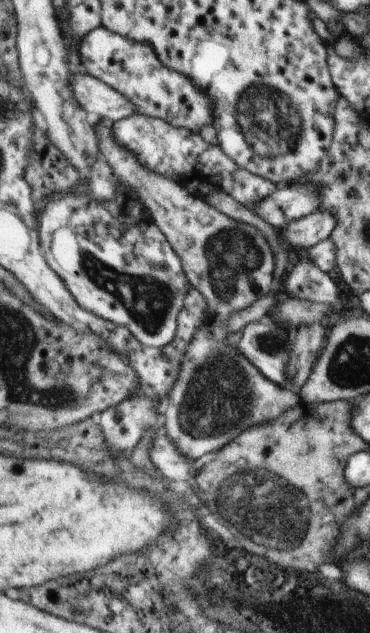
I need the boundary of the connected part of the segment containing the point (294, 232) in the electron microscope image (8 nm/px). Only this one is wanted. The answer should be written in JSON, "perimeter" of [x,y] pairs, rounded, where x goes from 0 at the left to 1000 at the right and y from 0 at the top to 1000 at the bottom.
{"perimeter":[[[857,332],[819,344],[781,351],[749,367],[765,382],[776,382],[786,395],[797,395],[814,389],[838,392],[862,379],[878,379],[884,370],[900,365],[903,357],[900,341],[873,332]]]}

